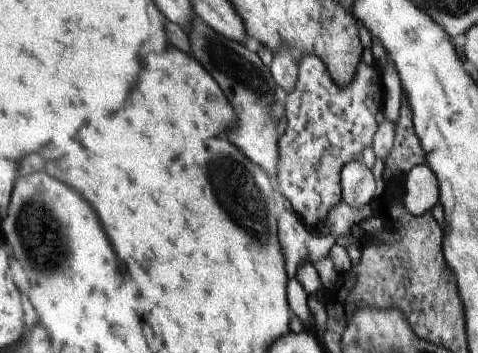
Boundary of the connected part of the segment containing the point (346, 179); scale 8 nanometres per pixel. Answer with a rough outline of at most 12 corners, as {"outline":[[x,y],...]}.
{"outline":[[362,159],[341,169],[341,201],[363,208],[377,199]]}

